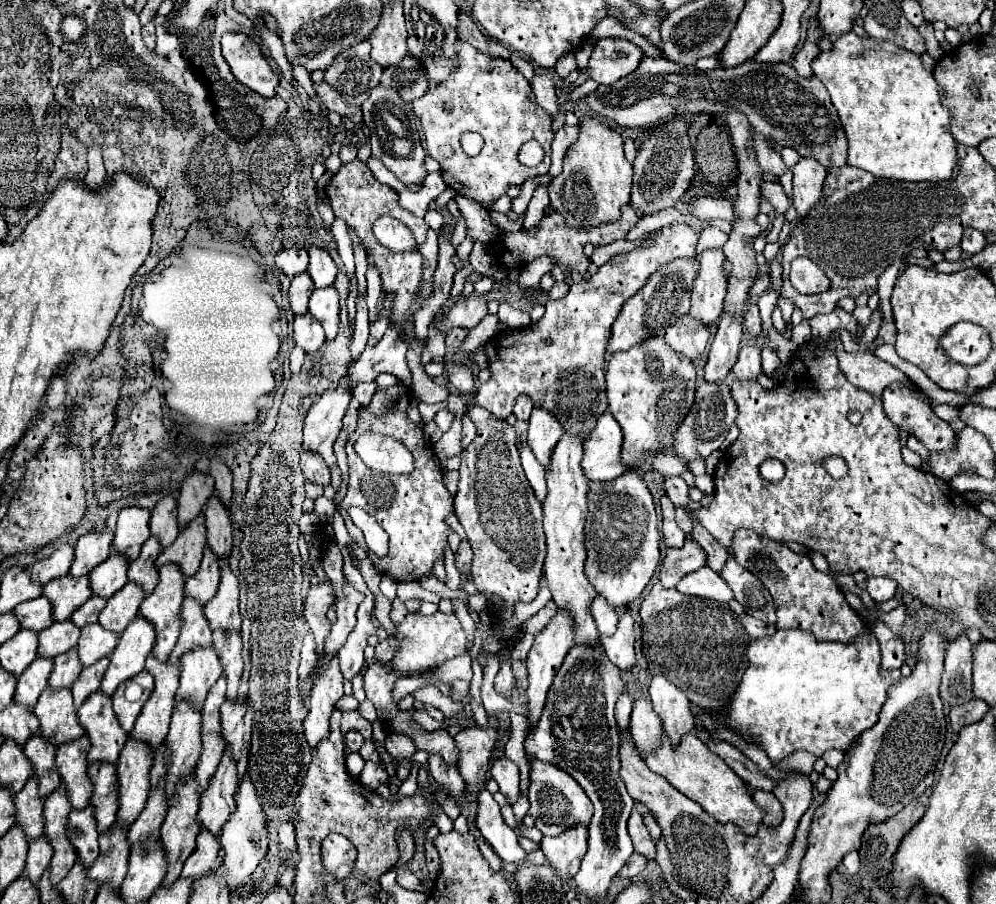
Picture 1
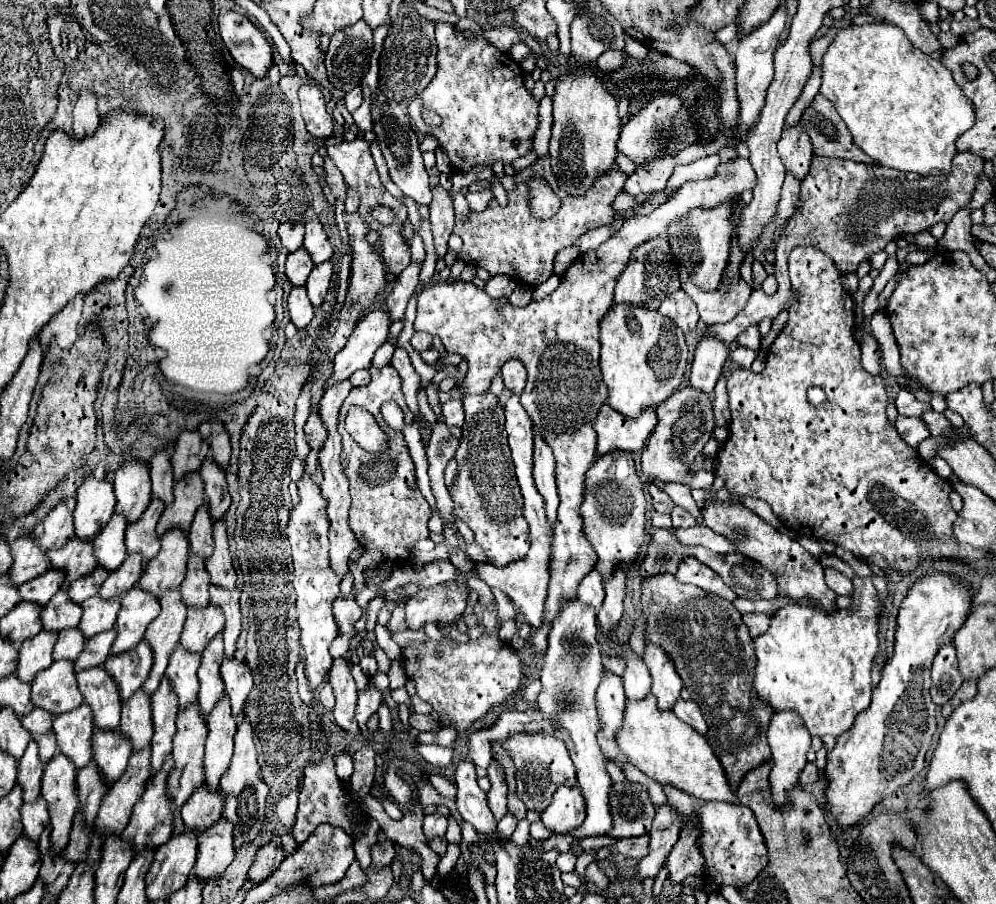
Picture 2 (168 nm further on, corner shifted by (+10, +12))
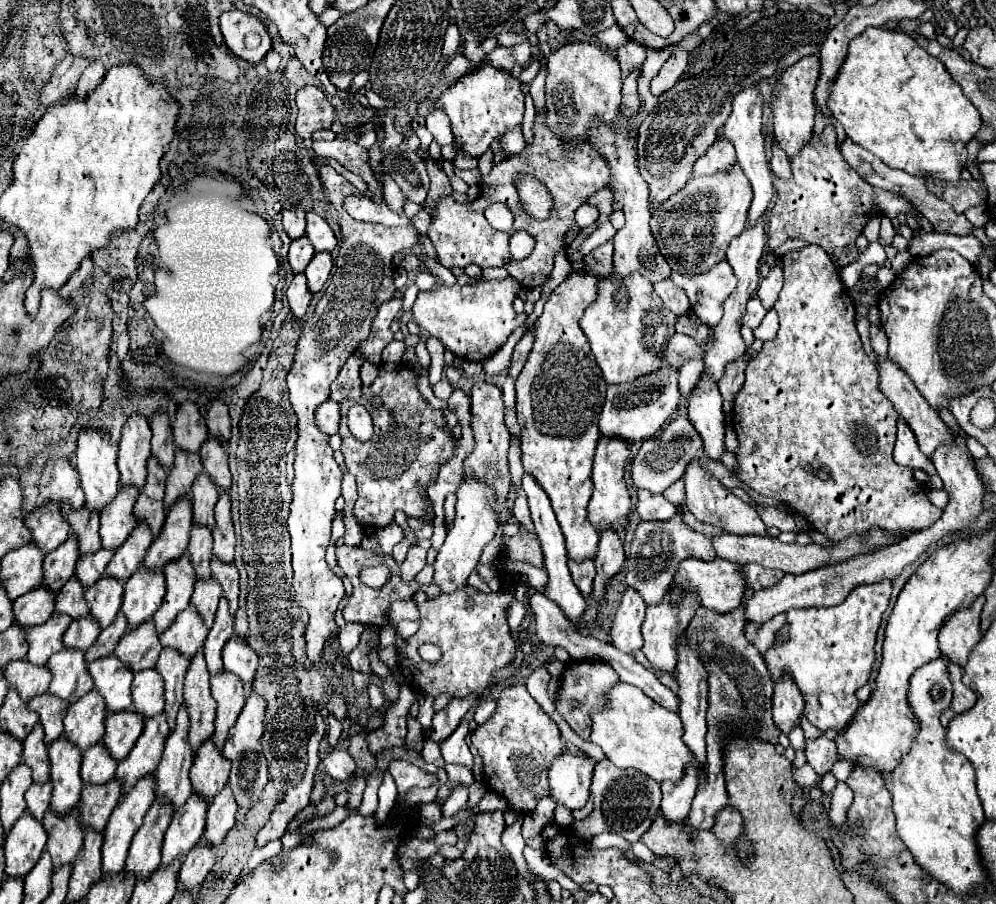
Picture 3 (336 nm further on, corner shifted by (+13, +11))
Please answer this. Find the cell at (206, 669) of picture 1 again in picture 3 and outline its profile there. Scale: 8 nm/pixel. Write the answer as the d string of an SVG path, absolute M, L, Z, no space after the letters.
M200 580L200 584L194 584L194 594L190 604L196 608L206 628L212 628L220 596L222 596L222 588L220 584L216 584L216 580L206 580L206 582Z

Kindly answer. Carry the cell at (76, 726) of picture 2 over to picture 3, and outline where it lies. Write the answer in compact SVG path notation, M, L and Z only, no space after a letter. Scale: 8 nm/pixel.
M92 690L68 708L64 718L64 736L84 752L102 740L104 718L104 700L96 690Z

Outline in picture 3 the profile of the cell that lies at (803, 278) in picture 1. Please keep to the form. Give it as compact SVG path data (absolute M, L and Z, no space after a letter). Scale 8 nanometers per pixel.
M808 244L800 250L792 250L786 252L782 256L784 262L784 288L780 292L780 298L774 306L774 310L780 316L780 330L776 334L774 340L764 342L762 350L750 360L748 368L746 368L746 380L744 386L738 390L736 400L734 400L734 410L732 410L732 426L734 432L738 436L738 450L736 450L736 476L754 492L768 496L768 498L776 498L778 502L782 502L784 506L788 506L792 512L804 516L804 520L808 522L808 526L812 530L822 532L824 536L828 536L832 542L842 542L850 536L866 536L872 528L880 528L886 534L894 536L894 538L906 538L910 534L916 534L928 526L932 526L940 516L942 516L942 508L936 508L930 498L928 492L930 488L920 482L916 482L914 478L914 470L908 466L900 466L892 460L892 448L896 442L896 420L898 420L898 412L892 408L892 404L888 402L888 398L880 392L880 382L878 382L878 368L874 366L874 362L864 354L862 350L862 342L856 330L856 306L852 302L852 298L848 296L836 266L832 264L830 256L816 244Z

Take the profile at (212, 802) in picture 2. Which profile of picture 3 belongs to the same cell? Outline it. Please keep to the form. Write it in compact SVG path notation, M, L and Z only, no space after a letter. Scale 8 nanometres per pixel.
M206 740L190 768L192 794L202 796L204 800L210 802L226 786L228 774L230 774L228 760L224 760L222 752L216 752L216 746L210 740Z

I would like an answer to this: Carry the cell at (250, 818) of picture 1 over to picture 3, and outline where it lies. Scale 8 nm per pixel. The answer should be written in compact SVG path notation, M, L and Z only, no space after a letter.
M252 692L248 696L236 724L230 728L228 740L226 740L226 746L224 746L224 752L222 752L222 756L232 762L228 784L232 788L232 794L236 798L238 806L254 806L260 800L260 794L262 794L262 790L268 782L268 778L266 778L266 772L268 772L266 758L264 758L262 746L260 746L260 736L264 732L264 710L266 710L264 700Z

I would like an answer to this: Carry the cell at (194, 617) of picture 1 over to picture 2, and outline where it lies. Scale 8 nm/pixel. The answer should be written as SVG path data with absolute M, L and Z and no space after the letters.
M191 555L187 561L187 575L181 583L181 595L185 605L205 607L209 603L209 581L211 577L207 575L205 559L199 559L199 555Z

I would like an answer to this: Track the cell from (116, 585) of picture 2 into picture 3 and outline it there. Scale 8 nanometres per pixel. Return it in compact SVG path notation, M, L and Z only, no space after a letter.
M138 524L134 532L128 536L128 540L120 546L120 550L114 552L114 558L106 568L106 576L126 582L138 570L150 544L152 544L152 534L148 532L148 526Z

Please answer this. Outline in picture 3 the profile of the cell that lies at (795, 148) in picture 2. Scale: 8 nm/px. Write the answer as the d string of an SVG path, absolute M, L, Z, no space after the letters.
M806 56L798 60L792 68L788 68L776 86L776 98L770 100L770 108L774 114L774 136L778 146L788 154L796 156L804 144L812 138L812 124L814 124L814 88L820 76L820 62L816 56Z

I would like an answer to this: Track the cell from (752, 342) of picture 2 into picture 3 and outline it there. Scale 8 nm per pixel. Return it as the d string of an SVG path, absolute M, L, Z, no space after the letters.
M752 296L752 298L748 300L748 304L746 304L746 314L744 314L744 318L742 318L742 324L748 326L748 328L752 328L752 330L756 330L756 328L760 326L760 322L762 322L764 314L766 314L766 310L762 308L760 298L758 298L758 296Z

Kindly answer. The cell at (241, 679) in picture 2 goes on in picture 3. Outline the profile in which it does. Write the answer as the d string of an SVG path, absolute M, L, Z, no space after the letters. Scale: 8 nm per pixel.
M230 638L222 650L222 660L224 660L224 670L236 674L244 684L254 680L258 656L252 652L252 648L248 648L244 640Z

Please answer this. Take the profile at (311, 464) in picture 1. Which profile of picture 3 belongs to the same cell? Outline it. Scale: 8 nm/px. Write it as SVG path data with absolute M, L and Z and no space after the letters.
M326 400L318 410L316 410L316 426L320 432L332 436L338 432L338 424L340 424L340 404Z

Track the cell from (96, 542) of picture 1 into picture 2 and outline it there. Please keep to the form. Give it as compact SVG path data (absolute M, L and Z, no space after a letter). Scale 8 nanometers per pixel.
M87 475L77 487L77 507L75 507L75 535L83 541L95 539L95 535L107 525L115 511L113 481L107 477L95 479Z

